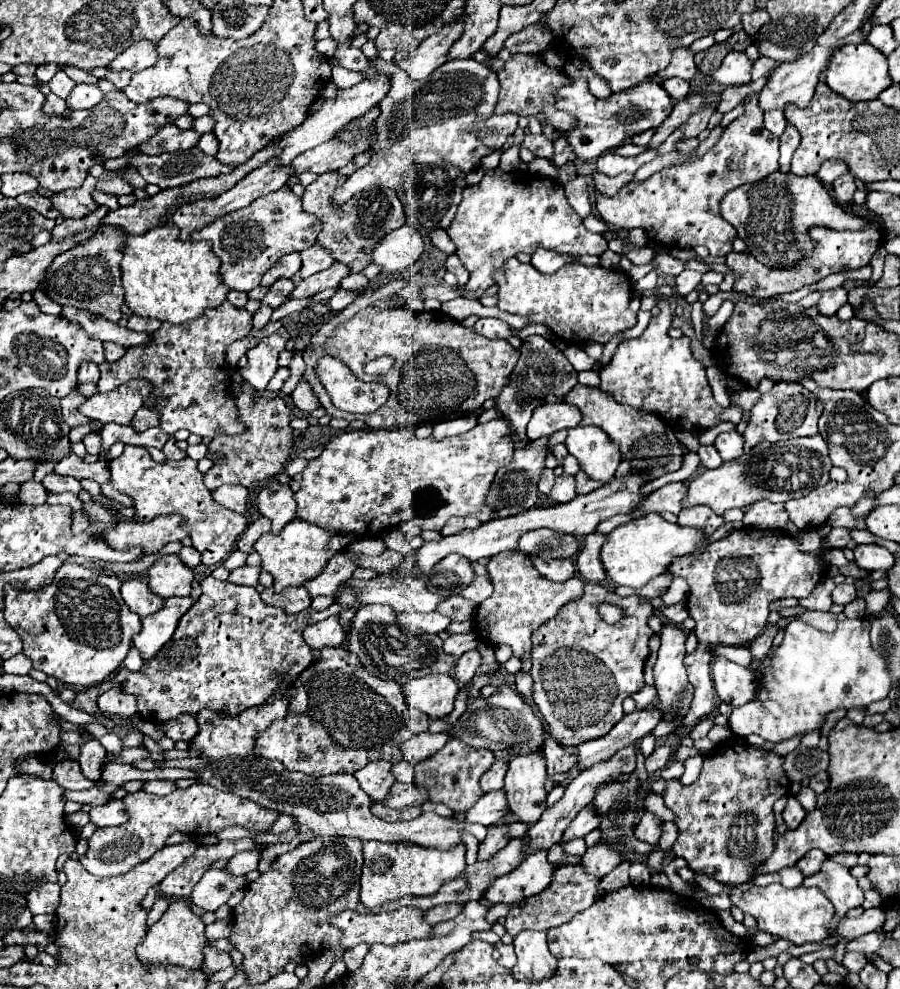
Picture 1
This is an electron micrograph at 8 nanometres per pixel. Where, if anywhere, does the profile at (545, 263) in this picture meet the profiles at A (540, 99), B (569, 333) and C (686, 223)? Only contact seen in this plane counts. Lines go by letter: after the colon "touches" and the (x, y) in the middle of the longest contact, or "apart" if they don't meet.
A: apart
B: touches (548, 273)
C: apart

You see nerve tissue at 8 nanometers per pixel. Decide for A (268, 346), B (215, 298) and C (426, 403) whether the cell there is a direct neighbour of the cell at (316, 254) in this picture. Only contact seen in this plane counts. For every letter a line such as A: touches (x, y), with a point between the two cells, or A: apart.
A: apart
B: apart
C: apart

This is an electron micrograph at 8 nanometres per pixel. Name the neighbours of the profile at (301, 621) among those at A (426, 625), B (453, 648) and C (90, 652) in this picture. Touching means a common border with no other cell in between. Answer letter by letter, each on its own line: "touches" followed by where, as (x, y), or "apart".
A: apart
B: apart
C: touches (101, 681)

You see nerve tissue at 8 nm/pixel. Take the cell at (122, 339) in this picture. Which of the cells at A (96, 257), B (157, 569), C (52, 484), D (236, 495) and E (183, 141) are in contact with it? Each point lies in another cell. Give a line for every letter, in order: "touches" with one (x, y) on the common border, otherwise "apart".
A: touches (92, 313)
B: apart
C: apart
D: apart
E: apart

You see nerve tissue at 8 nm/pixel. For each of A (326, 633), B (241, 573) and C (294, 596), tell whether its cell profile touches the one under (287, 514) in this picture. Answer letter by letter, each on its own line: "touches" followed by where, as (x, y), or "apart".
A: apart
B: apart
C: apart

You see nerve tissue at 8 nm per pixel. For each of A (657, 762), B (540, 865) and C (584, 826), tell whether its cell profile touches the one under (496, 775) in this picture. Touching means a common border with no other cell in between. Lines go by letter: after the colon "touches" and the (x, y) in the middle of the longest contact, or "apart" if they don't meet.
A: apart
B: apart
C: apart

